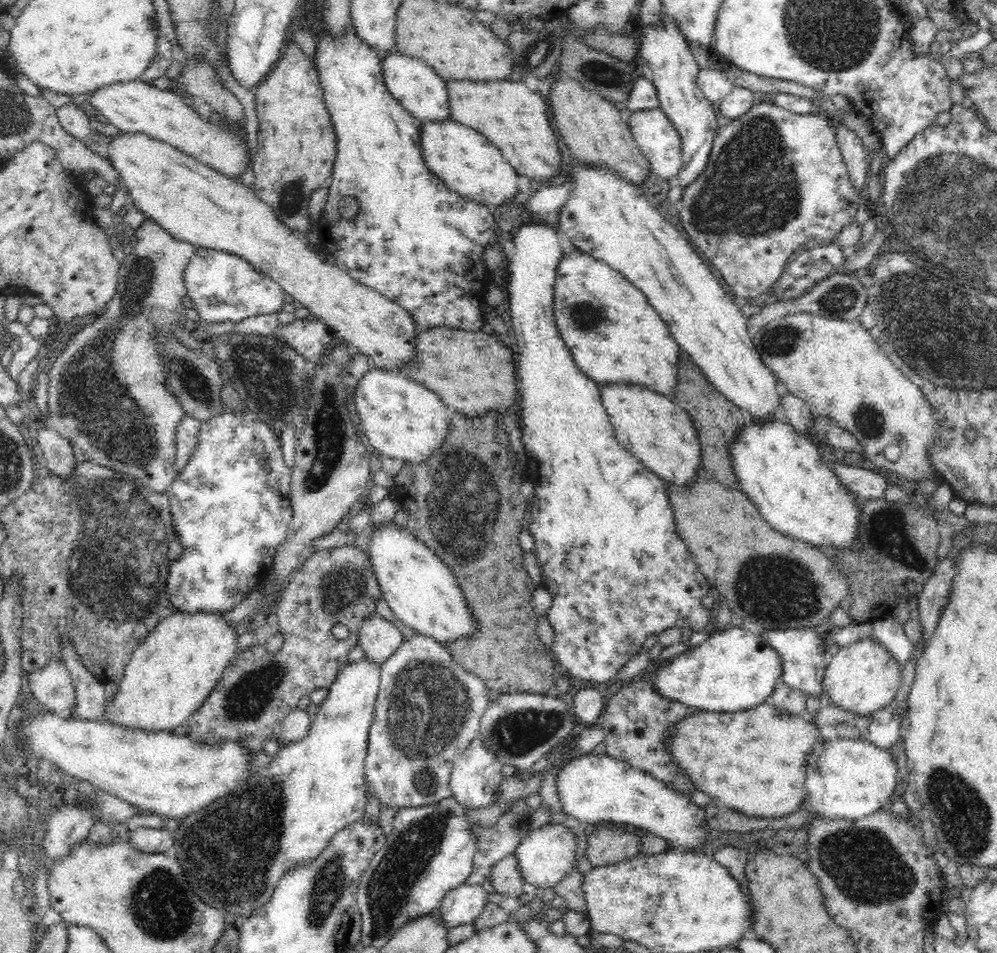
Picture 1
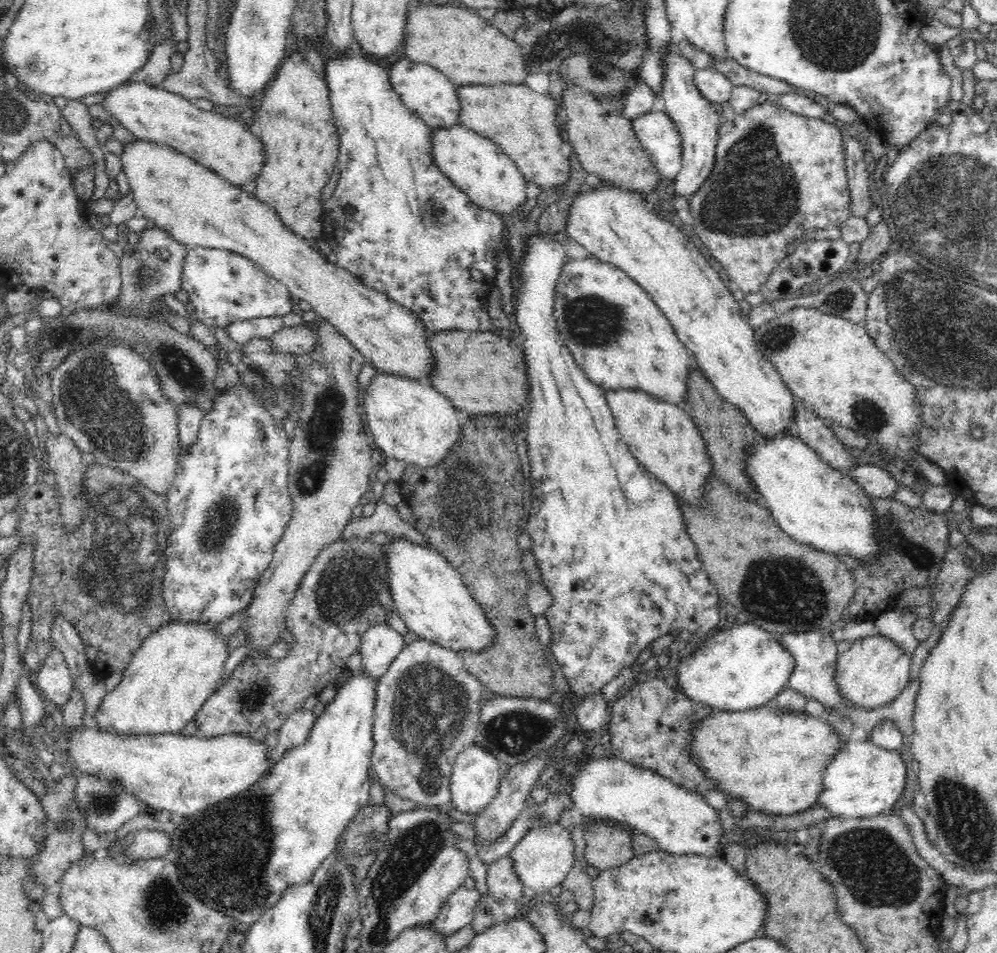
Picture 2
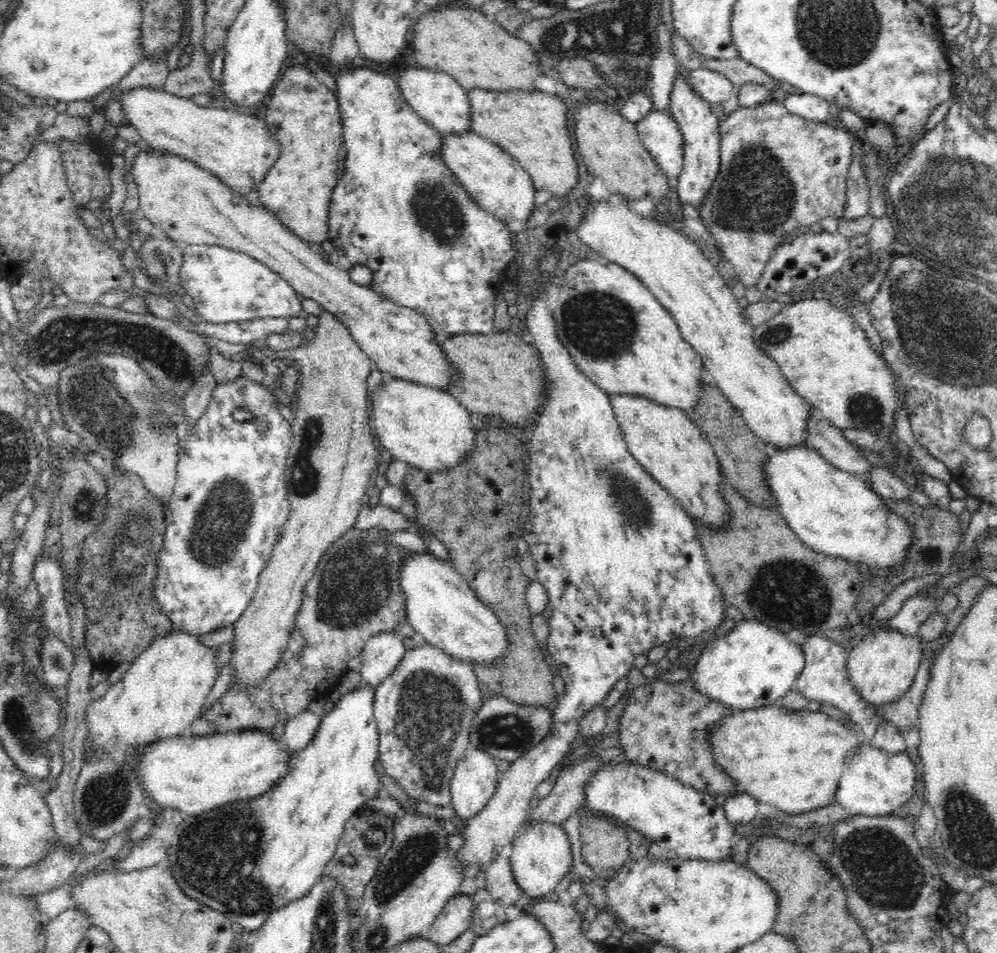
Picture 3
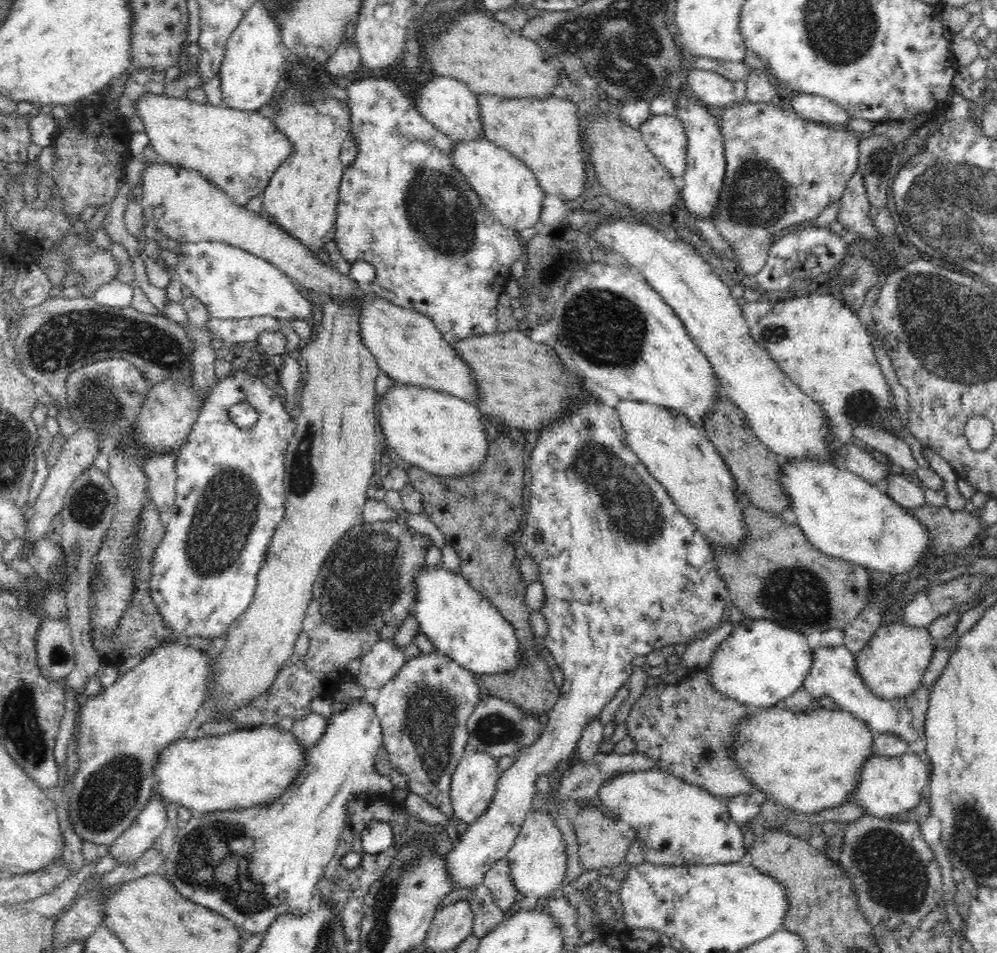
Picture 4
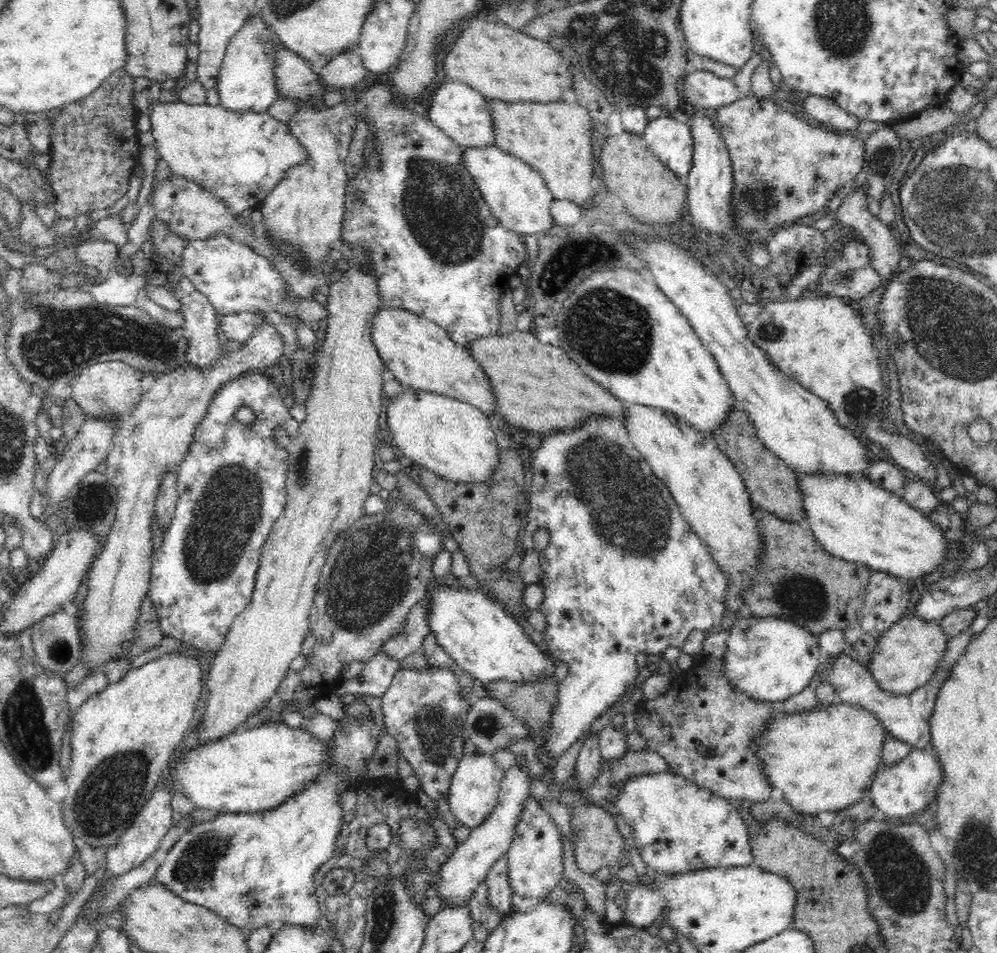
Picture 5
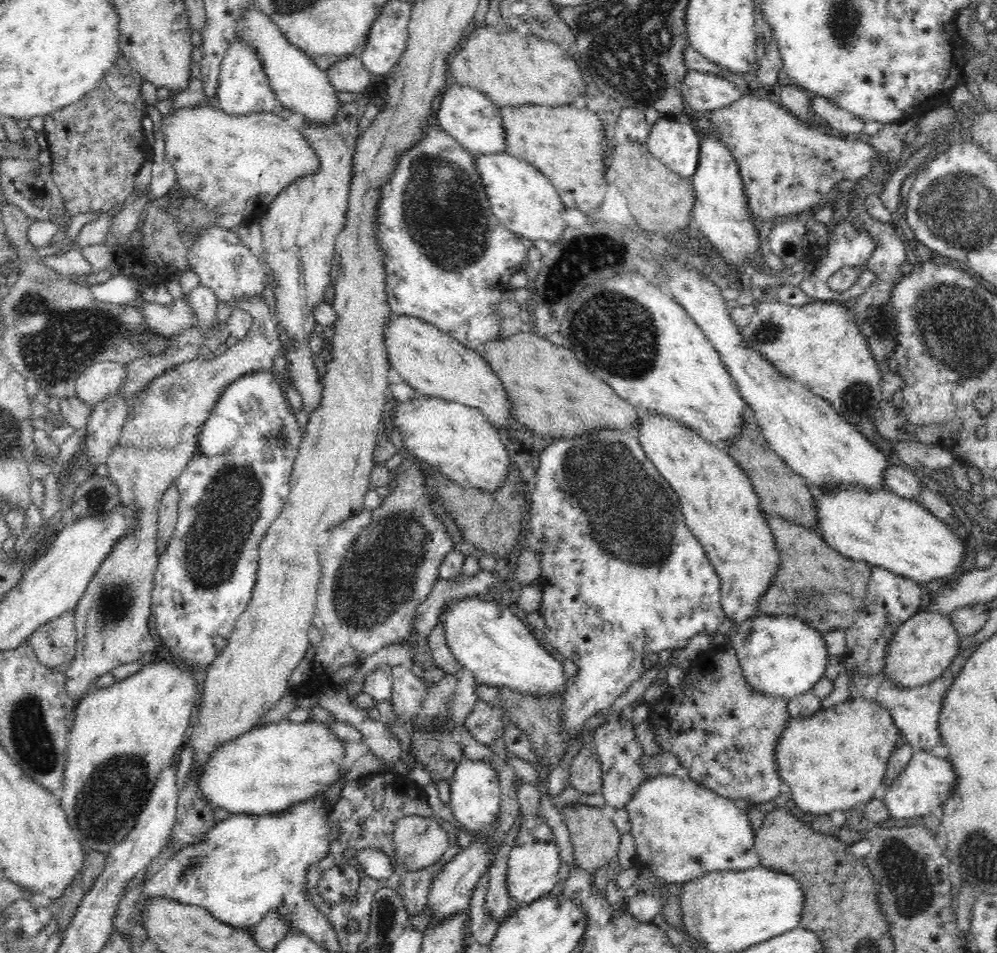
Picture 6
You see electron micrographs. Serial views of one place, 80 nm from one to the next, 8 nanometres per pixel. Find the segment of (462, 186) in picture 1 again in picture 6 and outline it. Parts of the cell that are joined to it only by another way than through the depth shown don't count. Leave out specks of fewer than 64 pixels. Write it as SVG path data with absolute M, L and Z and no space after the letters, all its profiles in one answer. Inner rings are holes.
M506 152L473 154L473 159L495 218L528 244L534 240L547 240L550 244L560 240L567 227L561 213L565 204L544 174L529 162Z

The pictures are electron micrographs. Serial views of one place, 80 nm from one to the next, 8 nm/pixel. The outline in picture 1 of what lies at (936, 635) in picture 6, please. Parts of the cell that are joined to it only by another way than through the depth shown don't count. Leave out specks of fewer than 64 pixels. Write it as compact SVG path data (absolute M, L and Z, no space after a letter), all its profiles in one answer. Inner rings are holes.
M868 637L832 650L830 662L823 672L822 688L828 703L858 716L868 716L885 706L893 705L901 680L902 668L899 662L890 656L885 646Z

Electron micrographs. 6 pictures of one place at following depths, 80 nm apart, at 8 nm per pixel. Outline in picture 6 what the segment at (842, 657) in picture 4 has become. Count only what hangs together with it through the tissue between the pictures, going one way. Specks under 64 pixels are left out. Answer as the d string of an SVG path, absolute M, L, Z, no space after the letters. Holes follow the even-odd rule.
M980 642L967 645L963 651L953 658L948 668L939 677L922 686L910 688L896 686L883 673L875 675L858 675L858 673L852 673L849 675L850 694L848 699L865 698L866 700L877 702L893 718L894 726L897 726L901 738L904 738L904 742L910 743L916 750L925 750L928 754L946 757L948 747L941 743L939 731L939 718L943 700L950 685L954 682L958 674L961 673L965 660L974 650L978 650L978 646L980 646Z

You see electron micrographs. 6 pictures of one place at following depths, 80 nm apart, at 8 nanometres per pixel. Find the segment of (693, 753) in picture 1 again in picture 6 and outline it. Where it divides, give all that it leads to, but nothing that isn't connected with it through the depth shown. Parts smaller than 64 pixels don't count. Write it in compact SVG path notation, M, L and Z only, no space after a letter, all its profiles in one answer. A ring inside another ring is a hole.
M865 698L848 699L843 703L817 710L811 717L792 719L779 736L775 761L780 779L792 793L796 806L812 815L829 815L834 811L847 812L855 804L871 801L884 783L889 756L898 741L904 742L893 718L877 702Z

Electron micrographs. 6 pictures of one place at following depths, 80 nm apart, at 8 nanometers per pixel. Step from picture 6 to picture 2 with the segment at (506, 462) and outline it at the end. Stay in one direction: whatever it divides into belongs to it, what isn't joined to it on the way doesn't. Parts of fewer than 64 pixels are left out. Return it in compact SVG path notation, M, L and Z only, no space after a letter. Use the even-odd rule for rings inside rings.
M379 372L371 385L361 391L359 400L365 408L365 424L384 456L428 468L436 466L458 446L465 415L429 384Z

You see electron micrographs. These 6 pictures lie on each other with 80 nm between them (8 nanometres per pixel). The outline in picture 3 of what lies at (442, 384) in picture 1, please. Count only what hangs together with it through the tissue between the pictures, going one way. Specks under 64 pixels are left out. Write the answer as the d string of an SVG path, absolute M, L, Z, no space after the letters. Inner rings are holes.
M505 330L490 334L456 334L446 338L440 347L458 377L458 382L454 382L454 386L448 387L446 391L472 413L498 416L500 420L506 420L506 424L534 425L535 414L545 401L546 373L538 349L523 342L521 337Z

